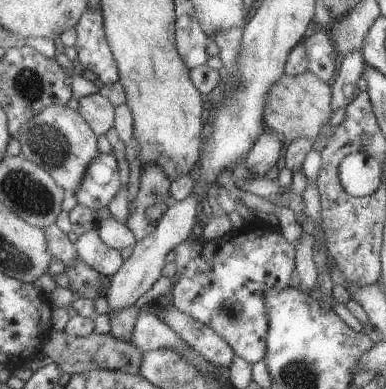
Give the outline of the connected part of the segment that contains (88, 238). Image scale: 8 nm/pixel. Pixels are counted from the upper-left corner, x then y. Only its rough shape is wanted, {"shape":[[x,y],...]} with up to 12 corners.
{"shape":[[95,229],[74,245],[79,258],[105,277],[125,262]]}

